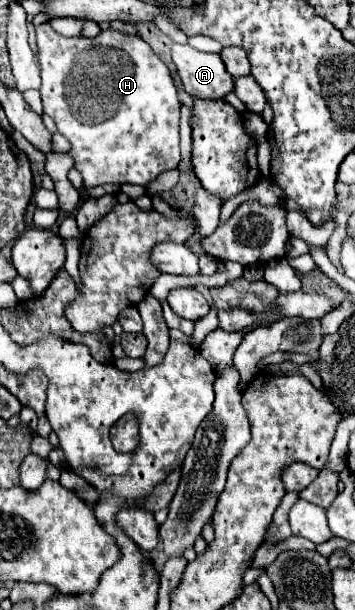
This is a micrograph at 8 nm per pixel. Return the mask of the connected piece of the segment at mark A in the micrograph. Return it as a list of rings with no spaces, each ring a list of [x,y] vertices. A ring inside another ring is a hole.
[[[173,44],[171,56],[189,96],[221,100],[233,92],[233,76],[225,70],[219,54],[199,52],[189,44]]]

